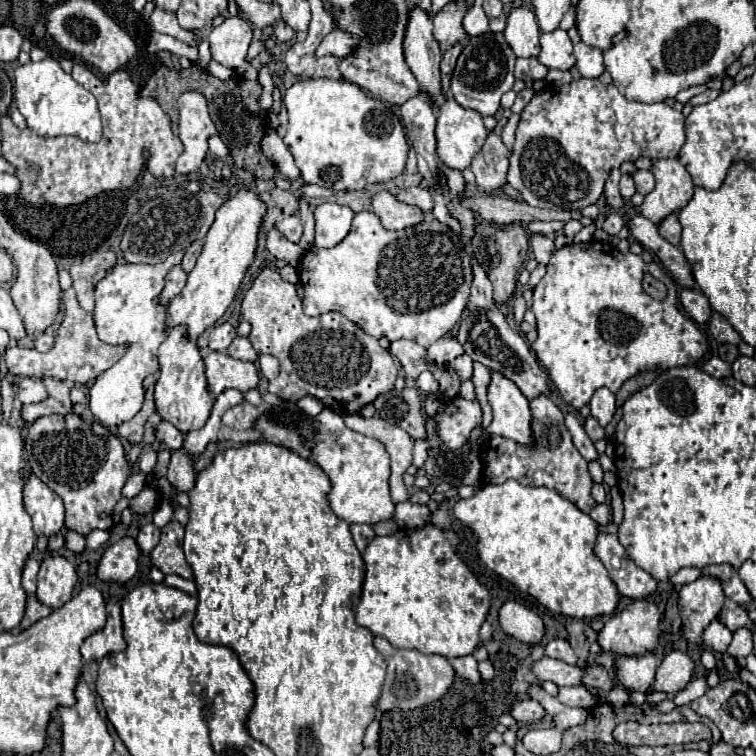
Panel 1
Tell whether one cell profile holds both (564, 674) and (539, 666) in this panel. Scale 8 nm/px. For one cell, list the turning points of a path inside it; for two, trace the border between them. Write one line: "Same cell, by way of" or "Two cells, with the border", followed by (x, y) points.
Same cell, by way of (551, 674)

